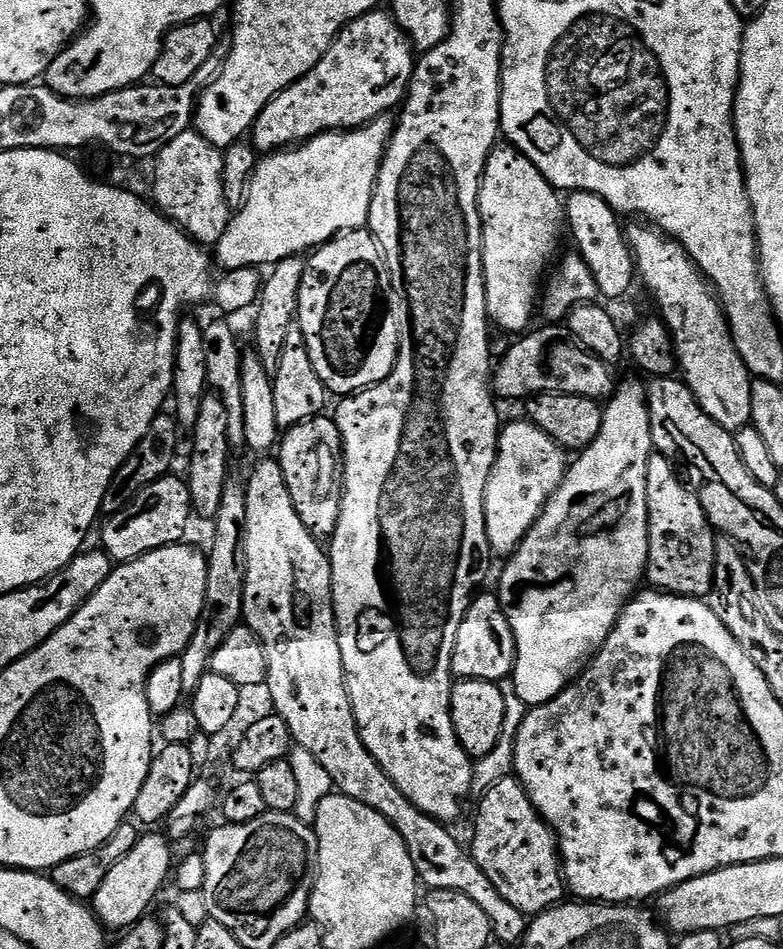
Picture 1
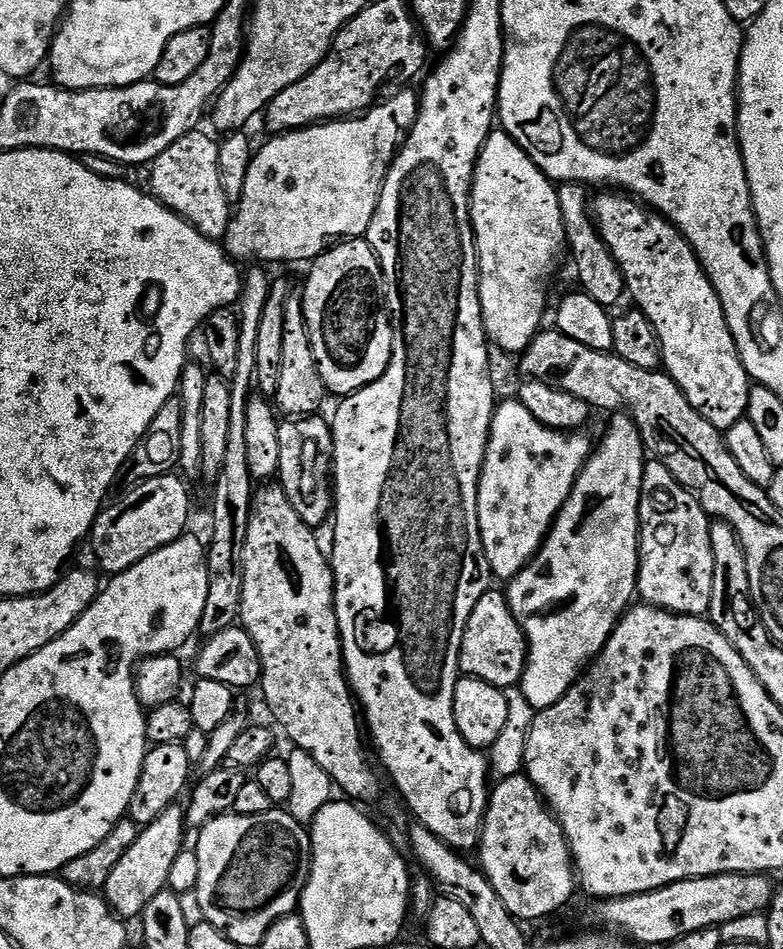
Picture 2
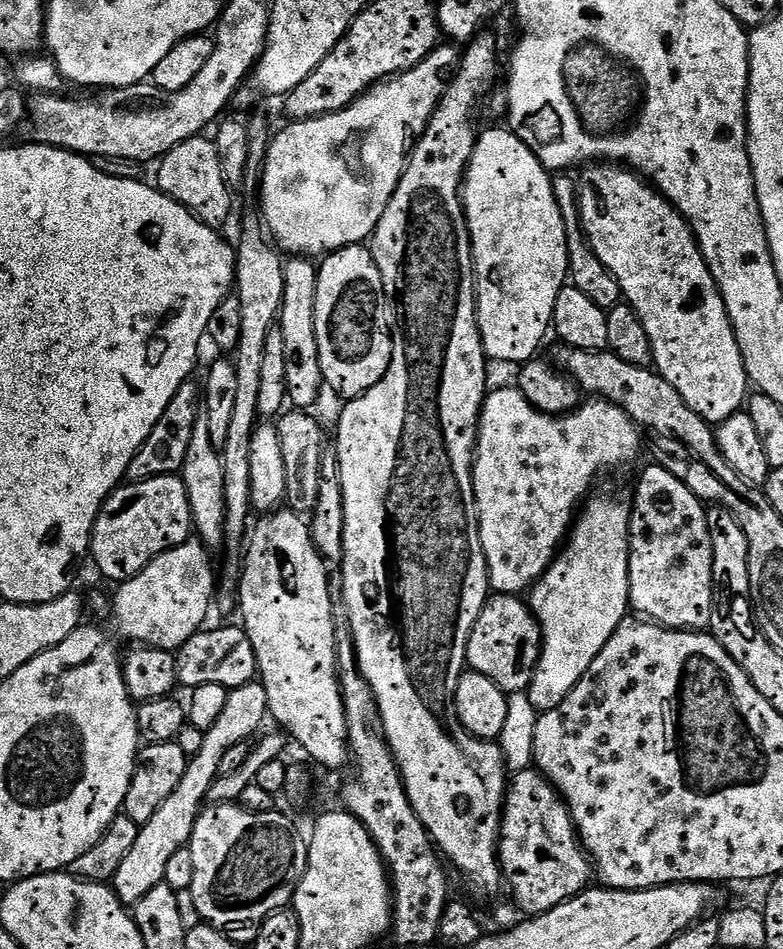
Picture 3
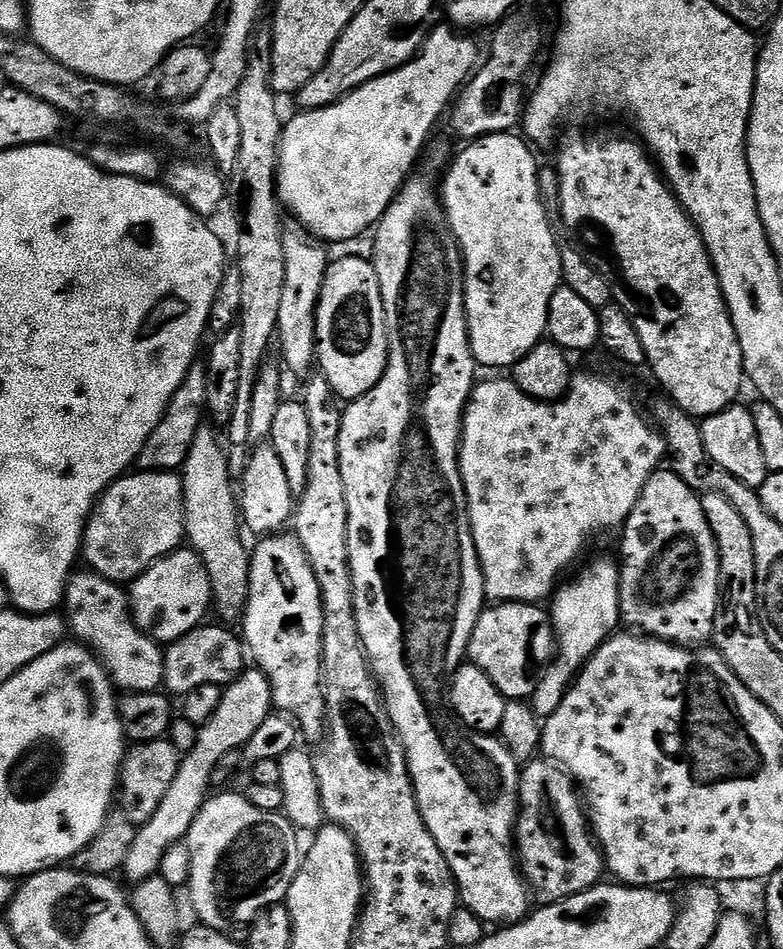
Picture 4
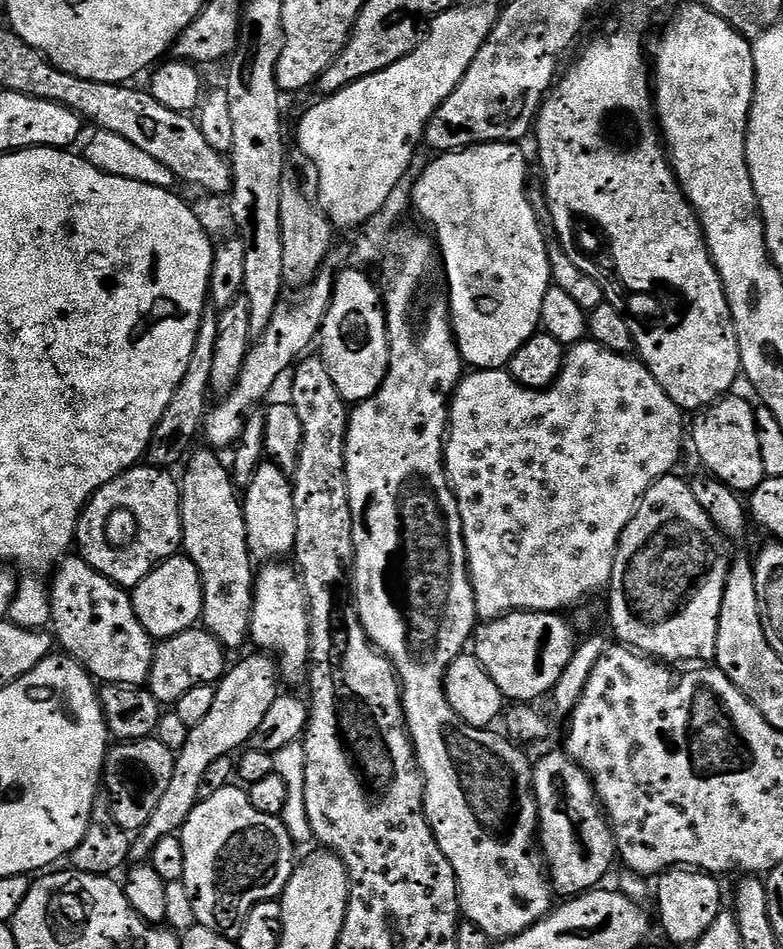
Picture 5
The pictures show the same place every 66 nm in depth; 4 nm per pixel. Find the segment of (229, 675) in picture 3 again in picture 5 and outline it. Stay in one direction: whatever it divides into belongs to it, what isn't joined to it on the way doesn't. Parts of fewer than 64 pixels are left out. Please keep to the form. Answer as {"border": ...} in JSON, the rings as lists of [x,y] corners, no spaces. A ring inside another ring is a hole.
{"border":[[[198,626],[180,632],[176,636],[169,636],[167,640],[161,641],[155,649],[155,658],[147,687],[164,706],[175,705],[178,698],[195,686],[215,685],[223,679],[228,668],[224,646],[209,634],[207,629]]]}

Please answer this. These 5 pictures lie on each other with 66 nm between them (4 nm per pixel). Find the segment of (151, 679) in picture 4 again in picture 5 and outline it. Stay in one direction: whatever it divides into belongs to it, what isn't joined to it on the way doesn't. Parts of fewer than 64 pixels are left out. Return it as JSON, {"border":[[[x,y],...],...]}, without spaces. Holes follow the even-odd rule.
{"border":[[[79,555],[60,561],[50,580],[51,631],[65,653],[83,666],[101,685],[147,685],[156,649],[154,637],[142,626],[131,595],[110,578],[91,568]]]}

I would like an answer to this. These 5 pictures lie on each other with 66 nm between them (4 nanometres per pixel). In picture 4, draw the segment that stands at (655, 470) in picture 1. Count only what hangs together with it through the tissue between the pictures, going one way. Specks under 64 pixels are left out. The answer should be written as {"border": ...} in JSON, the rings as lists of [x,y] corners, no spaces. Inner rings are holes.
{"border":[[[658,470],[646,482],[634,510],[628,516],[628,521],[624,523],[620,540],[620,556],[618,563],[620,565],[620,614],[623,623],[629,624],[629,629],[643,634],[649,638],[657,640],[667,640],[681,646],[704,646],[711,641],[714,622],[716,621],[716,611],[720,605],[720,555],[716,549],[716,539],[706,522],[706,514],[700,505],[700,496],[685,482],[682,477],[677,476],[675,471]]]}

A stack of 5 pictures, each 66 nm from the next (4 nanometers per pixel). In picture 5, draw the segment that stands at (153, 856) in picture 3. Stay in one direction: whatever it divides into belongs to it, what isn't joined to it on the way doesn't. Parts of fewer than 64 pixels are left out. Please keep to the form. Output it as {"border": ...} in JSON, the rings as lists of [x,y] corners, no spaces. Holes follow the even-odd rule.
{"border":[[[256,655],[260,656],[248,656],[227,669],[223,679],[215,685],[214,706],[210,706],[210,714],[206,714],[198,726],[189,728],[186,746],[175,753],[174,778],[170,778],[165,796],[158,801],[158,810],[154,810],[150,822],[146,822],[146,826],[135,833],[131,854],[133,861],[147,861],[162,838],[179,833],[190,818],[194,806],[202,799],[207,768],[216,759],[232,756],[237,750],[243,749],[276,700],[278,665],[271,655]]]}

